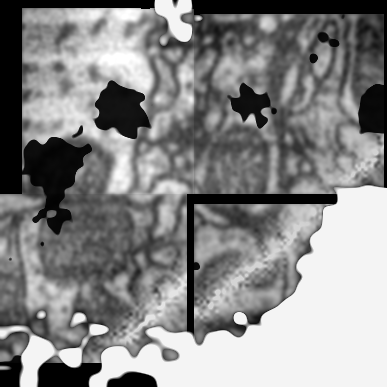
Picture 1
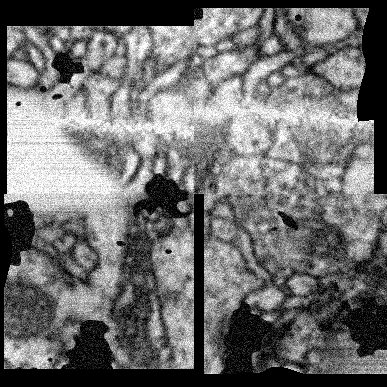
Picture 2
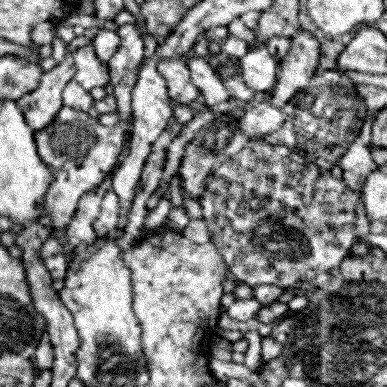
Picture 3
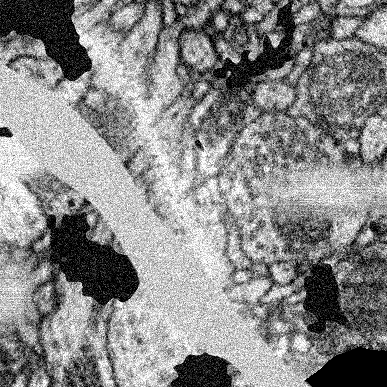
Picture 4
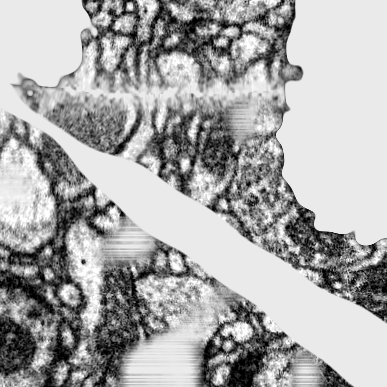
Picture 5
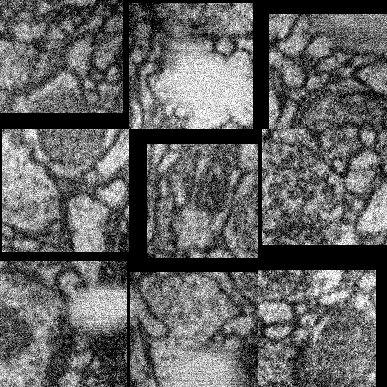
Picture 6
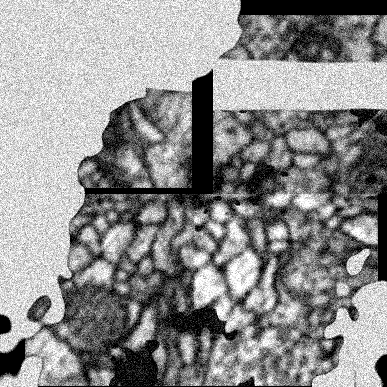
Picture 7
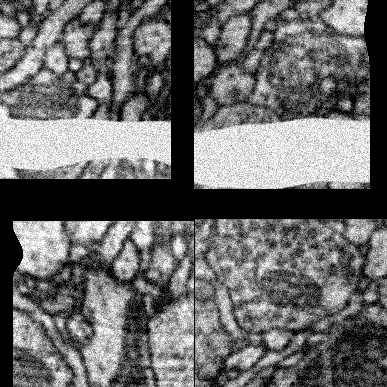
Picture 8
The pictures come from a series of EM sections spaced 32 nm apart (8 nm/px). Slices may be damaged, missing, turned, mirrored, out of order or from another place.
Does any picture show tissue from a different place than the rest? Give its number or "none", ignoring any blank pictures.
1

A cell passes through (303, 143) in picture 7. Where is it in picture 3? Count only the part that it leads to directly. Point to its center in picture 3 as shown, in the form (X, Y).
(268, 294)

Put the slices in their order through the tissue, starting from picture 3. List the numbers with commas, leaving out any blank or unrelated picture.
3, 4, 8, 2, 5, 6, 7

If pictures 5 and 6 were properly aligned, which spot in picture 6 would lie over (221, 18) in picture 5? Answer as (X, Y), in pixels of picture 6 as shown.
(216, 33)

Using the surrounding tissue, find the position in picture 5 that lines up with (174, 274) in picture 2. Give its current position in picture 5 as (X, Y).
(158, 305)

